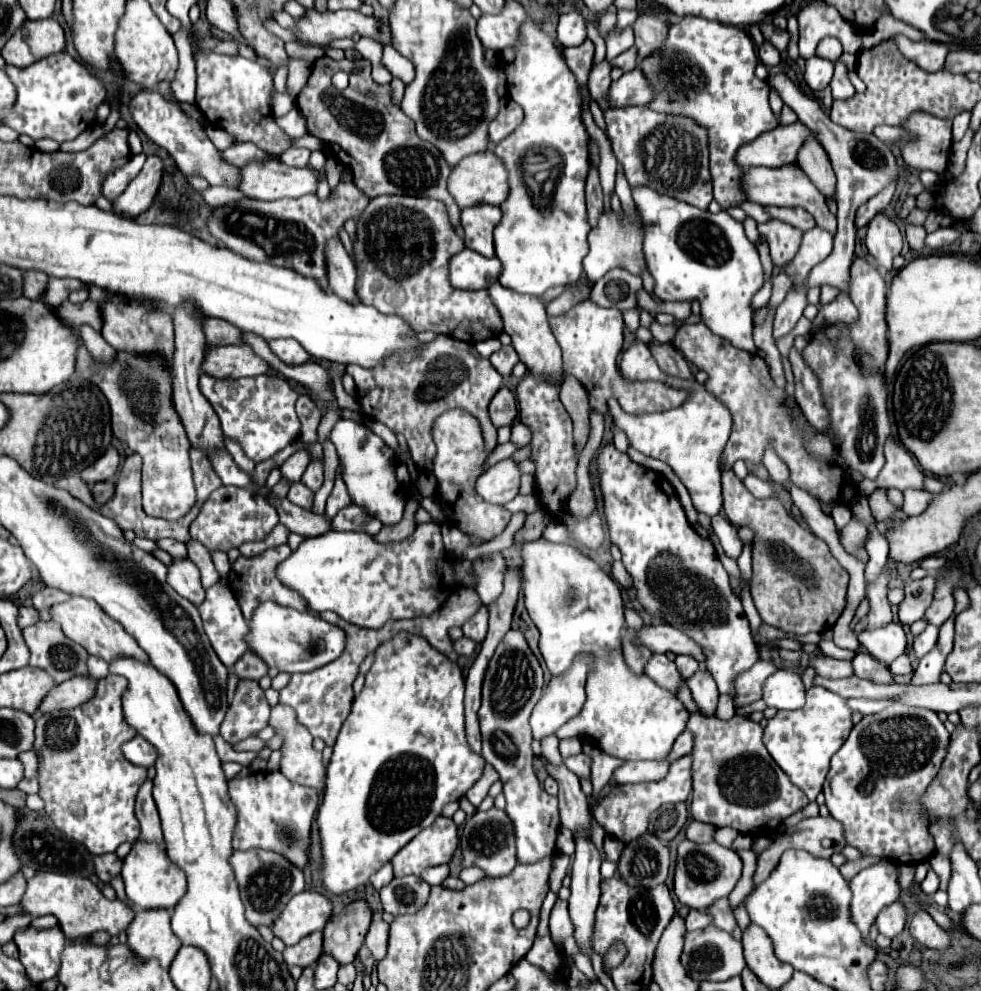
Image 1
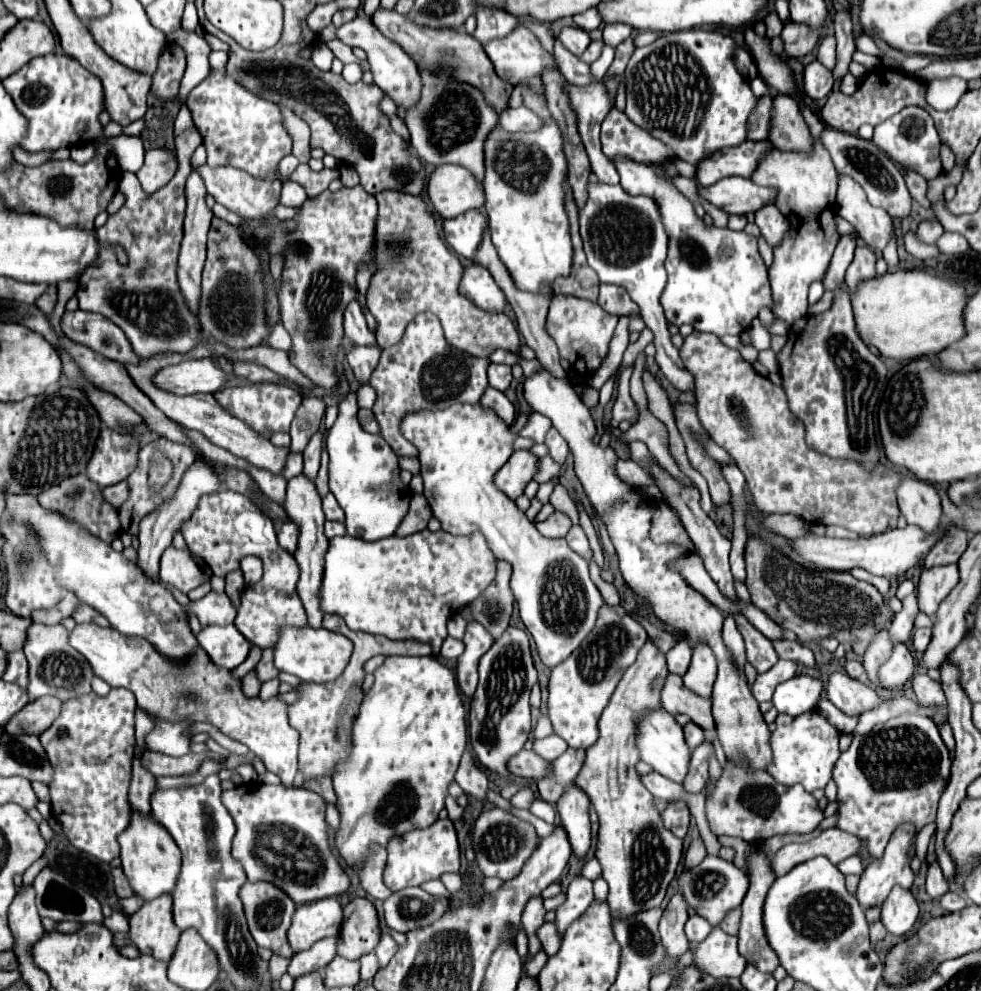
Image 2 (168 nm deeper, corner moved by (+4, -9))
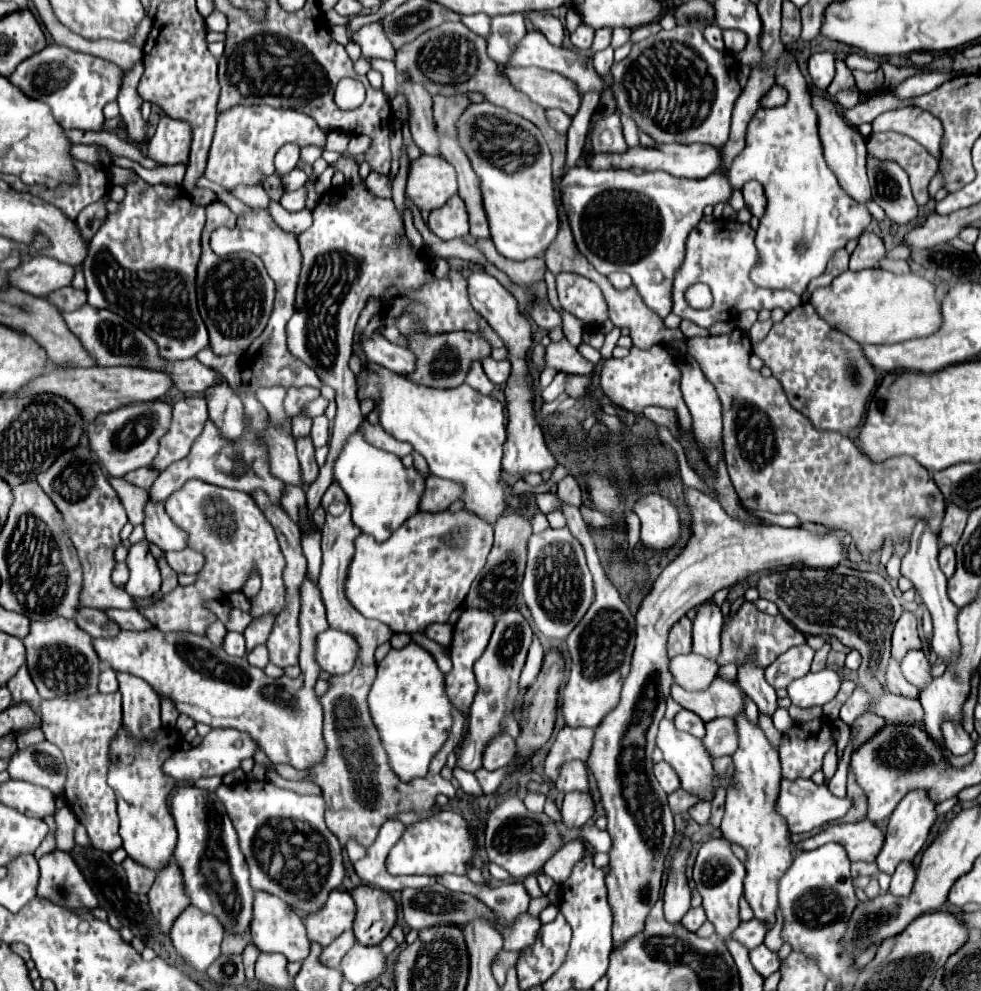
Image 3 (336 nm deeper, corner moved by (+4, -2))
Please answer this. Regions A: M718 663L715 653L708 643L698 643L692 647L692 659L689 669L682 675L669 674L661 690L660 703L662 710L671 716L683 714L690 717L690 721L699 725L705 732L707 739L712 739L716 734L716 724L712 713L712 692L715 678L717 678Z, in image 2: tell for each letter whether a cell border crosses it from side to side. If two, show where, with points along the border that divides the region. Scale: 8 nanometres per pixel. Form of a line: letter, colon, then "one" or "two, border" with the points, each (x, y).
A: two, border (682, 676), (683, 683), (688, 689), (693, 690), (701, 697), (710, 697)

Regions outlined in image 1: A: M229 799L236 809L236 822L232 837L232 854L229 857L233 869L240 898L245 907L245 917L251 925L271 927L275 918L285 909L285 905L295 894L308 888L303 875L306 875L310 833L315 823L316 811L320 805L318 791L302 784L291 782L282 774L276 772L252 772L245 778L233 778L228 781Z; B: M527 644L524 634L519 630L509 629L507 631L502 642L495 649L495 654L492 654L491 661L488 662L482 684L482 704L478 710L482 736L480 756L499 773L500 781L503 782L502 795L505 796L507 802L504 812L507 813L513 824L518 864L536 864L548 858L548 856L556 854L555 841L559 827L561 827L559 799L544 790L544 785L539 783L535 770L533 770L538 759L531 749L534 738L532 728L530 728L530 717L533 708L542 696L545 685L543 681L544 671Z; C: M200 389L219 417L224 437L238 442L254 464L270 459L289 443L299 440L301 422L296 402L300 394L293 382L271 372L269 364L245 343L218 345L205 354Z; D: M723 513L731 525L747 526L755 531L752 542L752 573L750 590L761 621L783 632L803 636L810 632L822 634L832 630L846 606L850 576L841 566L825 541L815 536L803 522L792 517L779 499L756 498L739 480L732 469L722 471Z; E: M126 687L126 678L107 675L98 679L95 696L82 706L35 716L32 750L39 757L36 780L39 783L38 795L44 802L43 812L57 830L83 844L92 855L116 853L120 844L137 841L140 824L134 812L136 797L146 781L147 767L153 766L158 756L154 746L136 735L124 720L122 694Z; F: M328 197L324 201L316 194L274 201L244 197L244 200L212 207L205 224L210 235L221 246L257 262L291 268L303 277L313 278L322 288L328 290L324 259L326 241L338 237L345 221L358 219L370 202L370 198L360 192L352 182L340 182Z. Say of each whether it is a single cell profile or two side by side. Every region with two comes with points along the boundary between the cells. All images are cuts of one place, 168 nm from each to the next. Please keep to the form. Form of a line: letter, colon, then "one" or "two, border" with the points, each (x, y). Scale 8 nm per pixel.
A: two, border (232, 849), (271, 849), (280, 853), (304, 871)
B: one
C: two, border (202, 371), (222, 378), (238, 378), (270, 372)
D: one
E: two, border (135, 735), (126, 741), (120, 747), (120, 750), (130, 761), (146, 768)
F: one

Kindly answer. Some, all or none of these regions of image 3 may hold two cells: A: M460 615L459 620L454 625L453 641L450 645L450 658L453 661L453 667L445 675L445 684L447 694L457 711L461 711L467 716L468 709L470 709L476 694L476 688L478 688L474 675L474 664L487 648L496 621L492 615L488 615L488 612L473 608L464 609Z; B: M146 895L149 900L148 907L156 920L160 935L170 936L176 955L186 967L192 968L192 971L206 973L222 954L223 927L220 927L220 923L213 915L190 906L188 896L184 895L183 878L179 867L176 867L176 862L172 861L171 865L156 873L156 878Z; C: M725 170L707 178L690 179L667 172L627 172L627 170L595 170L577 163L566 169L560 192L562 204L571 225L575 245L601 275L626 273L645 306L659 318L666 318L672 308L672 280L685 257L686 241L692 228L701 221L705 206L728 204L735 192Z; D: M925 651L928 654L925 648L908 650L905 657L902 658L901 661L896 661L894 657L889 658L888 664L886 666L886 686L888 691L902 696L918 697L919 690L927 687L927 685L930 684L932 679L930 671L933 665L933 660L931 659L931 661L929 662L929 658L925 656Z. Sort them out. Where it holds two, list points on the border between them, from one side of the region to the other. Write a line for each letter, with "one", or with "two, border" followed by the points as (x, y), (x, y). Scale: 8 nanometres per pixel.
A: one
B: two, border (189, 904), (172, 924), (168, 934)
C: one
D: two, border (900, 661), (900, 672), (918, 690)

